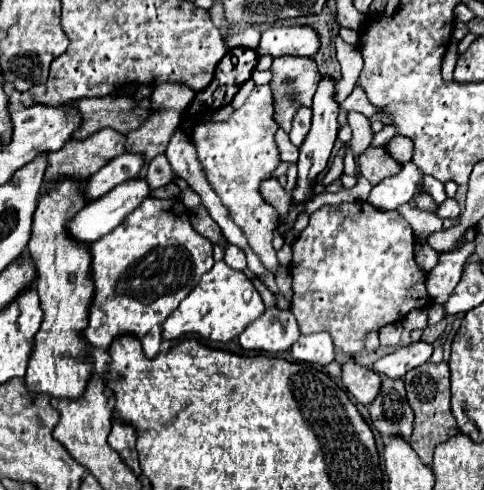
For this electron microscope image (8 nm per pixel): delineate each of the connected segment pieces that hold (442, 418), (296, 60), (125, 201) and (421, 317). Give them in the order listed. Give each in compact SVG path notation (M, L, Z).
M428 361L428 363L412 369L404 377L404 383L406 383L406 393L408 393L408 403L414 411L414 431L408 439L408 443L418 453L422 463L430 465L434 447L438 443L446 441L448 437L460 433L456 419L450 417L450 369L448 369L448 363L446 361L440 361L440 363Z
M276 57L272 63L274 79L282 79L280 91L274 91L274 119L290 133L290 123L298 105L312 105L312 95L316 93L316 85L320 81L320 73L314 59L308 57Z
M136 177L136 179L124 181L118 187L114 187L110 193L106 193L104 197L100 197L96 201L90 201L80 213L76 213L76 217L72 217L72 225L68 225L68 231L74 237L80 237L80 241L94 243L96 239L104 237L108 231L114 231L124 221L124 217L128 217L144 199L150 197L150 193L152 193L152 189L146 183L146 179Z
M424 307L424 309L418 311L418 313L408 313L408 317L404 317L402 325L404 325L406 331L428 327L428 307Z

